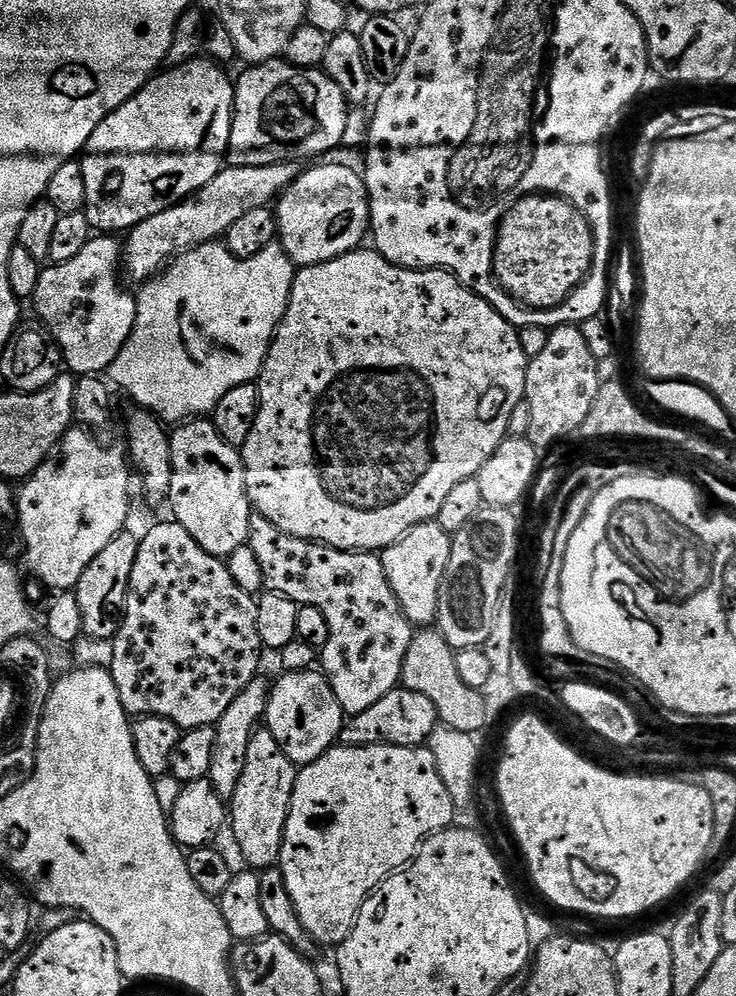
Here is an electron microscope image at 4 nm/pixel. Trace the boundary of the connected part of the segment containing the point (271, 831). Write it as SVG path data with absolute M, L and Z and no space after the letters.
M267 726L257 728L250 738L250 750L246 750L246 766L242 770L242 778L238 778L238 790L234 790L234 798L230 802L230 832L244 855L244 860L249 869L263 870L275 868L280 862L280 851L284 841L284 831L288 821L290 802L296 785L296 774L298 768L286 758L286 750L278 746L278 738L270 734Z

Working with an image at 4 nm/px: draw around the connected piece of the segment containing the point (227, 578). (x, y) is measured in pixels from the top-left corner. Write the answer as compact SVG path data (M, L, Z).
M167 523L156 524L140 536L120 629L112 641L114 662L110 671L114 686L118 686L118 698L122 698L122 706L129 717L170 718L170 722L182 730L211 728L226 714L230 702L246 690L248 683L257 679L262 652L258 600L234 582L221 557L206 554L181 524Z

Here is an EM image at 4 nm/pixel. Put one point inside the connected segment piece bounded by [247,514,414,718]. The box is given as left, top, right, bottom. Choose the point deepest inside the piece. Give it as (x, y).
(369, 632)

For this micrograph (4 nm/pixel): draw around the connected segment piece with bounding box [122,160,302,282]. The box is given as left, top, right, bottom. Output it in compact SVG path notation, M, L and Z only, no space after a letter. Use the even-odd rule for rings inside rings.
M280 160L266 166L224 166L206 186L202 186L192 196L187 196L174 206L146 218L138 227L127 233L122 244L122 264L134 279L147 282L168 267L176 257L199 244L219 241L225 232L249 210L267 208L280 199L302 171L300 160Z

